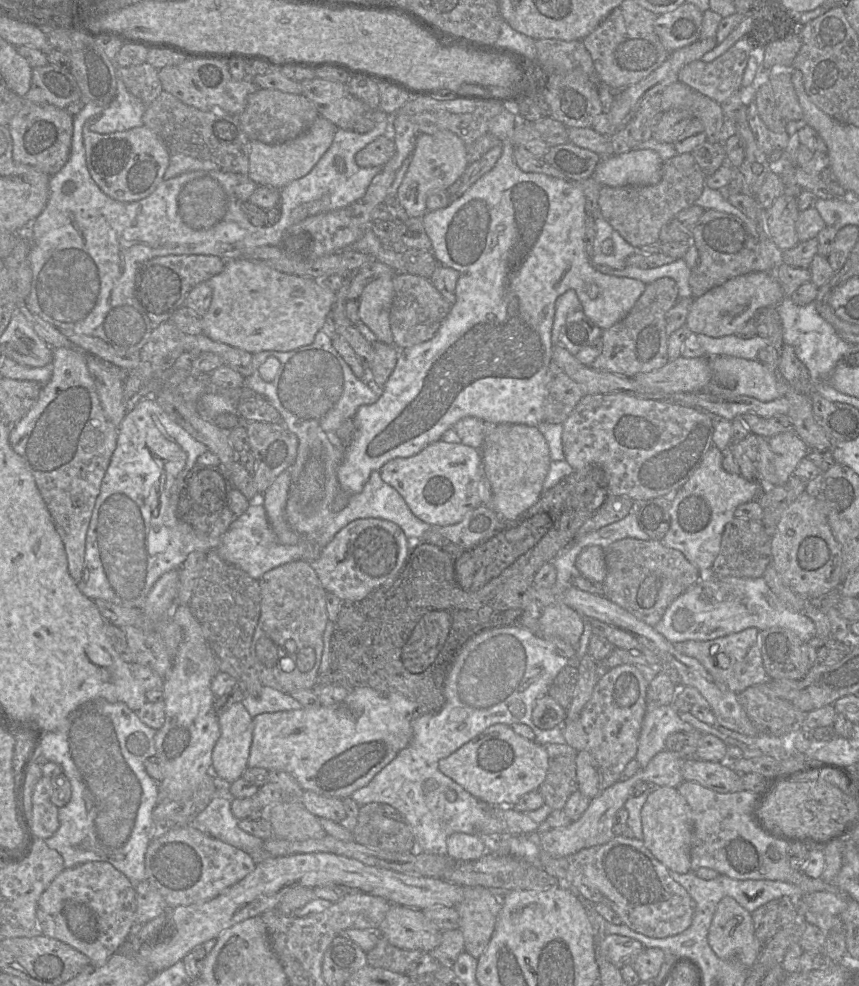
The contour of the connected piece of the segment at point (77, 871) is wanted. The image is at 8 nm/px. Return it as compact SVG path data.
M91 861L65 868L40 896L36 916L42 935L70 945L86 955L91 965L102 966L135 930L136 910L136 889L130 880L107 862Z

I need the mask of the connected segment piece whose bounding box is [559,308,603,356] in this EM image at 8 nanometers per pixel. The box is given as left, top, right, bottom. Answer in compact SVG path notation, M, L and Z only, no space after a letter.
M580 308L568 314L559 335L559 344L575 356L592 342L600 339L602 331Z

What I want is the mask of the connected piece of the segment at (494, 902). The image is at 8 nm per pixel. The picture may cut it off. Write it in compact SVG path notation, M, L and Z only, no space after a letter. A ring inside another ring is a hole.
M482 886L467 887L464 897L455 908L459 914L459 929L463 934L465 951L478 959L487 948L495 929L502 901L496 892Z

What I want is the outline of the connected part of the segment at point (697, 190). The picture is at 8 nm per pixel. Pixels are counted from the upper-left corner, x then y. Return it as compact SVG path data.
M691 153L678 154L663 162L661 179L657 184L647 186L626 185L620 187L602 186L598 205L602 216L613 229L618 231L629 244L639 248L644 245L659 243L662 227L671 219L676 218L679 212L695 204L695 201L703 192L706 178Z

